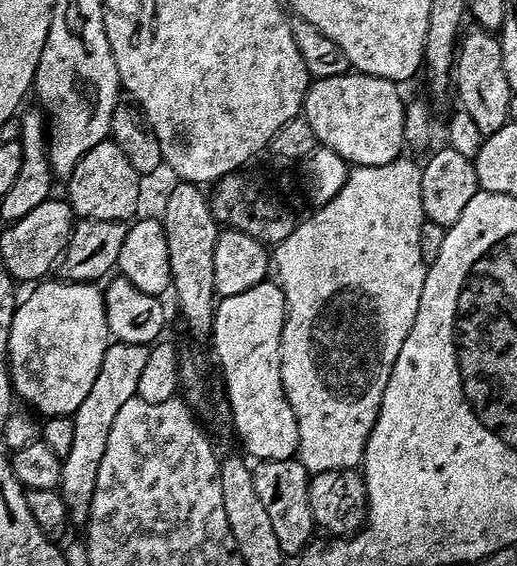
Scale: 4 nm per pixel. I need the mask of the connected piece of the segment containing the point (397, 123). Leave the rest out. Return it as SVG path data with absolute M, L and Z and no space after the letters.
M347 73L315 79L306 90L304 118L312 125L319 144L336 153L347 165L388 165L403 154L406 103L393 79Z

